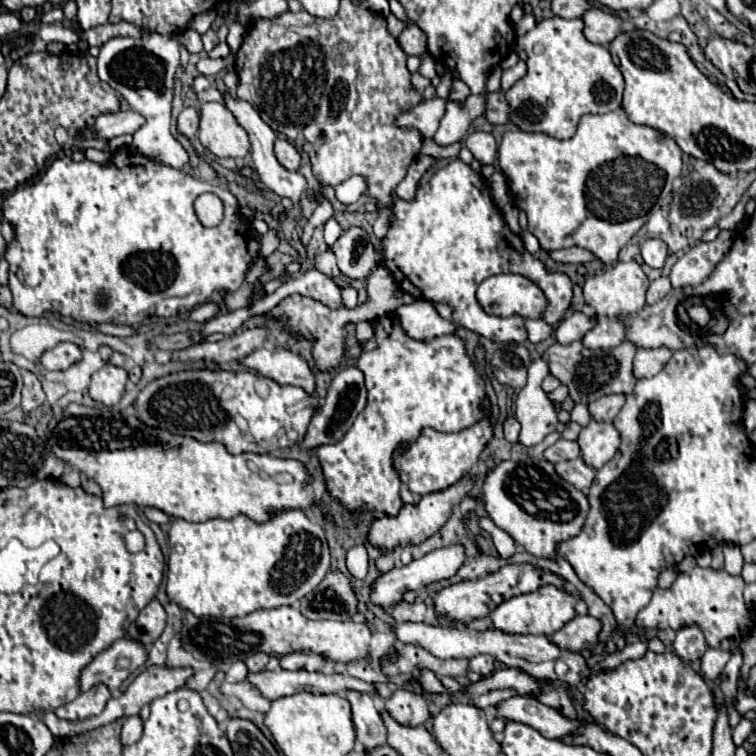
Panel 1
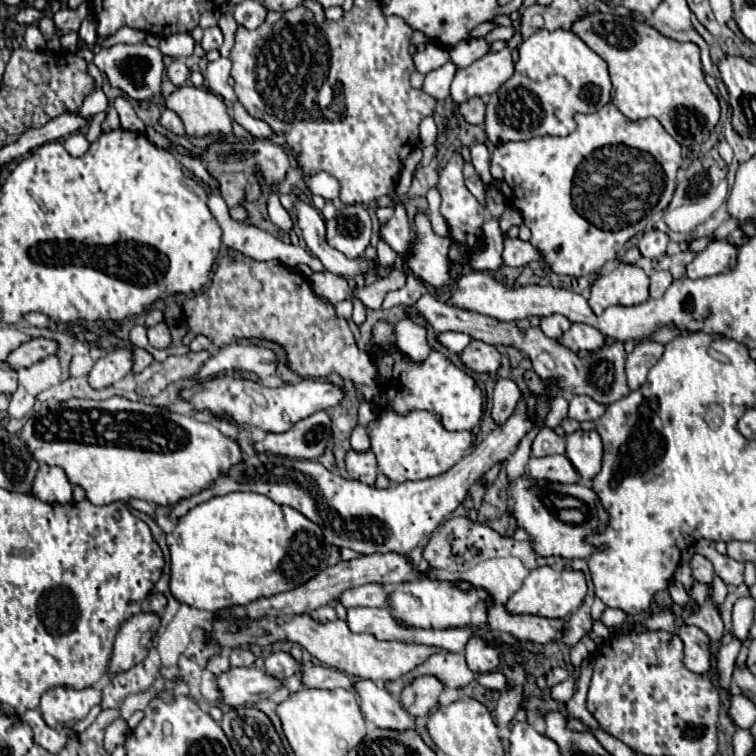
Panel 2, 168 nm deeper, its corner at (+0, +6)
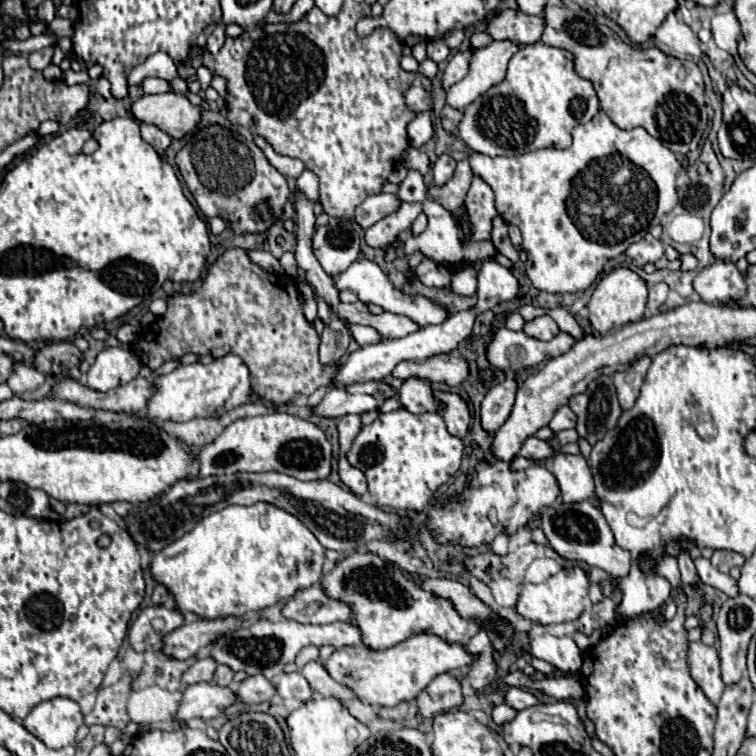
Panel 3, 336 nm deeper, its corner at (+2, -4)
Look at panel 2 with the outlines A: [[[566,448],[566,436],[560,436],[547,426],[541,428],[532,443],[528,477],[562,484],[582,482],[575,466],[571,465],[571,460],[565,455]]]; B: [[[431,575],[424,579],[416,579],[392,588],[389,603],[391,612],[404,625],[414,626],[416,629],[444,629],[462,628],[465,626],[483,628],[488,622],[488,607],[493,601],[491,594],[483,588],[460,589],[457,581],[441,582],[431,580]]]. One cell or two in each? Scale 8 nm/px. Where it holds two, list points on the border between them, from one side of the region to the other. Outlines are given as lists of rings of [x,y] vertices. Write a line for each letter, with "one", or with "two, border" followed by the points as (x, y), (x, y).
A: two, border (564, 454), (554, 453), (532, 457)
B: one

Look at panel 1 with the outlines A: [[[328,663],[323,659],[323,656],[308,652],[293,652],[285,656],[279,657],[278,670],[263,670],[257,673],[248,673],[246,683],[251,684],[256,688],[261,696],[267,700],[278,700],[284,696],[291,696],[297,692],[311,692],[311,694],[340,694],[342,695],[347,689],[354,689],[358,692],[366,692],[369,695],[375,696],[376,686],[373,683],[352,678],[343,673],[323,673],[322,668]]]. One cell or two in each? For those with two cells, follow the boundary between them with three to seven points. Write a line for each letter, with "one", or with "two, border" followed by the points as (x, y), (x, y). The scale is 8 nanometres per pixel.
A: two, border (280, 668), (300, 669), (320, 671)

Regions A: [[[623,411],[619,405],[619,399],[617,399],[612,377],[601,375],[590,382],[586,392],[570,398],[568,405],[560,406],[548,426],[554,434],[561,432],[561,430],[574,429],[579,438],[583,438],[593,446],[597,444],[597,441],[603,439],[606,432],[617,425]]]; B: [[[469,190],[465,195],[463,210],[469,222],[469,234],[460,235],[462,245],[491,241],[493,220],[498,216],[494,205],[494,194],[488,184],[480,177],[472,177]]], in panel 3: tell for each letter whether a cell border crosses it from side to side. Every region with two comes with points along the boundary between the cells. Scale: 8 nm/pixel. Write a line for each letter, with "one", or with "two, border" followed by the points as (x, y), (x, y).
A: two, border (568, 404), (568, 407), (574, 413), (574, 428)
B: one

